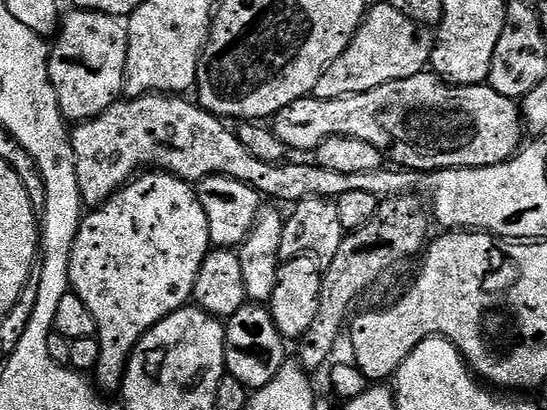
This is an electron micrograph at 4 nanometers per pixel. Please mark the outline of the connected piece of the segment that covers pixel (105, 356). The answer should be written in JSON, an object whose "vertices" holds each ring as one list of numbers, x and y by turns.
{"vertices":[[144,173,120,188,116,194,110,196,100,207,89,210,80,220,80,232,76,234,74,249,70,253,70,277,68,278,71,290,78,297,82,297,82,305,90,309,96,322,95,338,100,341,100,364,94,372,94,383,101,392,119,392,124,385,124,369,128,366,128,358,133,349,140,344,140,338,154,325,158,325,168,315,174,314,192,299,192,290,198,281,198,273,202,269,202,261,208,255,210,244,210,229,206,221,206,209,202,209,202,201,196,196,196,187,187,179,179,179,177,175,167,173]]}

